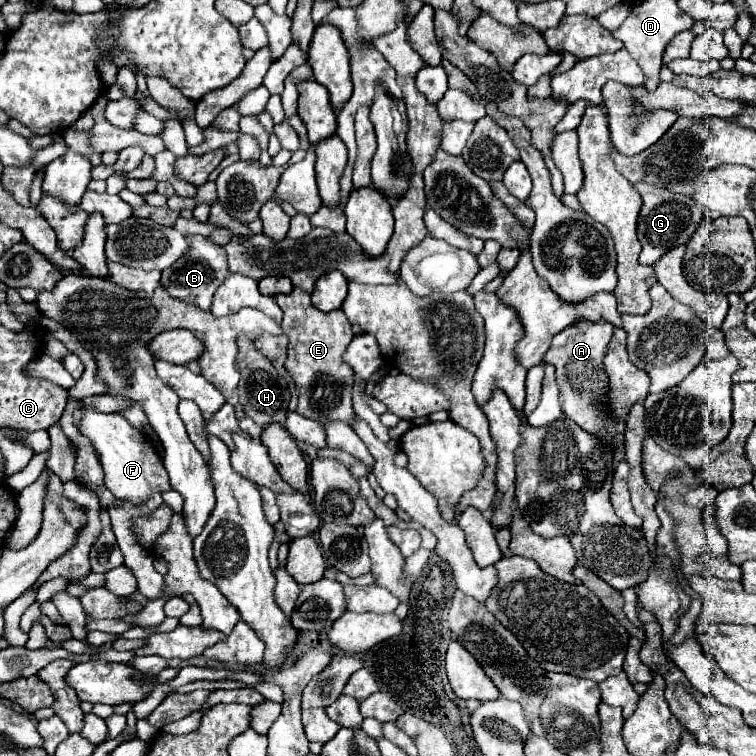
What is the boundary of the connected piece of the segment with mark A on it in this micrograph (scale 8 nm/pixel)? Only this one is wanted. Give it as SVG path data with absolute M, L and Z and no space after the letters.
M591 321L577 323L577 327L567 327L553 337L549 351L543 355L543 361L555 365L563 415L571 419L573 423L577 423L583 431L607 443L615 451L615 463L619 463L619 461L625 461L623 425L615 423L609 411L605 411L607 393L609 393L609 377L603 371L603 357L607 353L607 345L613 337L613 331L615 327L609 323L591 323Z

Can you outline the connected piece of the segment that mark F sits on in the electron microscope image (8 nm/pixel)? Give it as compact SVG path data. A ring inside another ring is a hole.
M81 407L81 421L79 431L91 441L99 463L105 473L105 487L119 499L133 499L133 503L141 503L149 491L169 491L169 479L165 475L165 467L161 467L161 457L157 455L157 447L141 435L127 419L119 415L99 413L93 407Z

